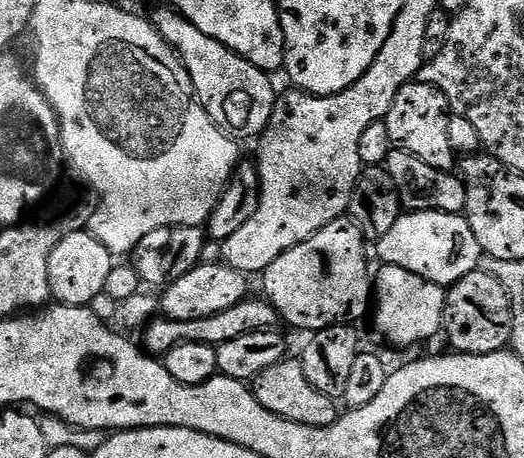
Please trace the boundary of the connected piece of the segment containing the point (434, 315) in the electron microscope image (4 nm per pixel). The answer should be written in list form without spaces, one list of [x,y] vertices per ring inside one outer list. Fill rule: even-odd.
[[[383,266],[382,272],[377,272],[376,278],[372,283],[372,315],[374,311],[374,327],[387,339],[390,343],[395,343],[398,347],[414,347],[417,343],[426,343],[434,334],[441,332],[444,327],[444,320],[446,317],[446,291],[443,288],[438,287],[432,281],[428,281],[424,277],[416,277],[416,273],[408,273],[408,269],[400,269],[399,267]]]

